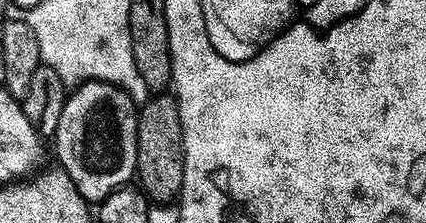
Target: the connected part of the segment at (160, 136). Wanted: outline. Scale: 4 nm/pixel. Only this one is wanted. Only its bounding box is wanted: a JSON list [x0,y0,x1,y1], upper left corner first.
[136,92,184,205]

